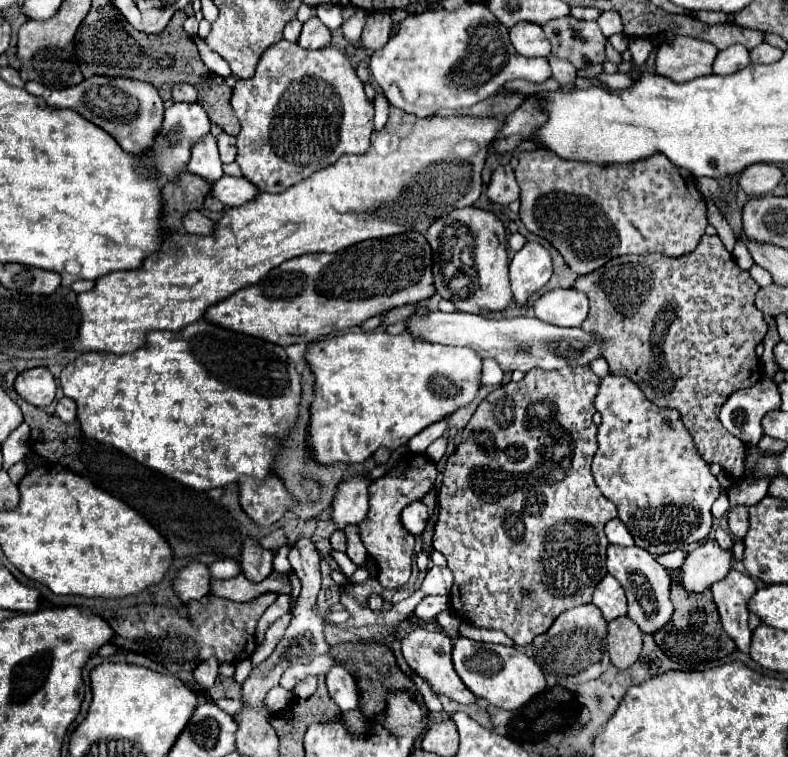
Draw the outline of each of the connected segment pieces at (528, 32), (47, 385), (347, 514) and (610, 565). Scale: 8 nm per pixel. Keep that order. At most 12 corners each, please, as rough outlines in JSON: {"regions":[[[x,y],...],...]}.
{"regions":[[[537,23],[509,29],[523,57],[547,57],[551,45]],[[47,367],[17,375],[15,391],[31,405],[55,399],[55,379]],[[367,475],[337,487],[331,519],[337,529],[361,523],[369,511]],[[609,545],[607,569],[623,585],[643,633],[673,617],[671,577],[637,545]]]}

